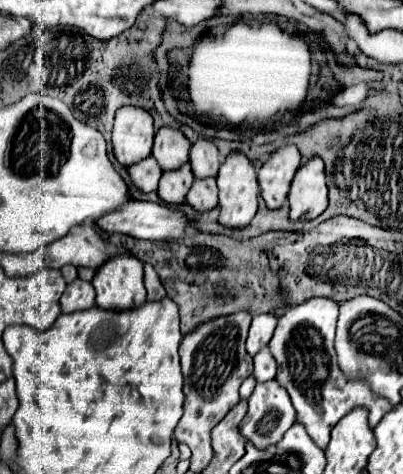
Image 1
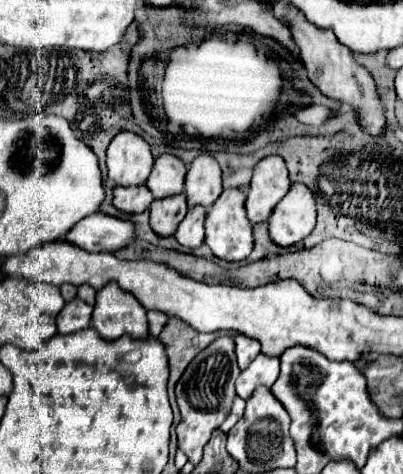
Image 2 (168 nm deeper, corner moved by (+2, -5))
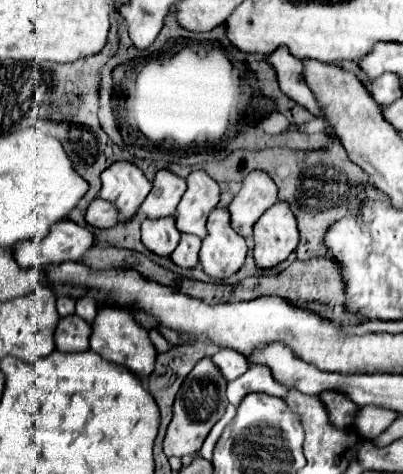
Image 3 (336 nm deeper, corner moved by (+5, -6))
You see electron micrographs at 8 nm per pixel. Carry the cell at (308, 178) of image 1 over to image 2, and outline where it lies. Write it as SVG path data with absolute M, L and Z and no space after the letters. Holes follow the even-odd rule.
M293 184L285 198L275 206L269 216L269 236L281 246L293 246L307 238L315 226L317 206L313 202L313 194L309 194L307 186Z

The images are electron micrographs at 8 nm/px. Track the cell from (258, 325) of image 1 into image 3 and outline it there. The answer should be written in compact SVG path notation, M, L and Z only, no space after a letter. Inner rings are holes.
M220 349L212 359L214 359L214 363L220 367L222 375L224 375L228 381L232 381L232 379L244 375L246 369L248 369L246 357L244 357L242 353L238 353L238 351Z

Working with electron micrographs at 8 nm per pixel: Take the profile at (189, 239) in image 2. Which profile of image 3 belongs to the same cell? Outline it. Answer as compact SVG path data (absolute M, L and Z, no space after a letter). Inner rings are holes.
M182 233L182 239L176 247L176 251L170 255L172 261L184 269L196 267L198 265L198 251L200 251L200 241L196 235L186 235Z

